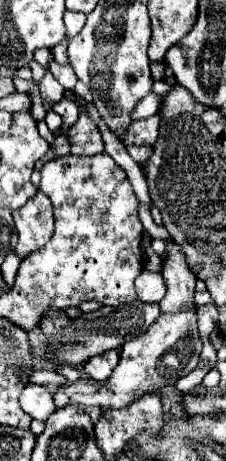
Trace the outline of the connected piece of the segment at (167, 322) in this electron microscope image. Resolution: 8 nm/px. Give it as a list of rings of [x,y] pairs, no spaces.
[[[197,305],[179,311],[179,313],[163,313],[159,315],[145,333],[141,333],[135,341],[129,341],[121,347],[121,359],[117,371],[113,371],[113,379],[103,383],[107,393],[101,393],[101,383],[83,383],[81,379],[75,383],[65,383],[55,393],[57,407],[65,405],[81,405],[81,407],[125,407],[135,399],[169,385],[175,385],[181,377],[189,375],[197,363],[203,349],[201,335],[197,331]]]

